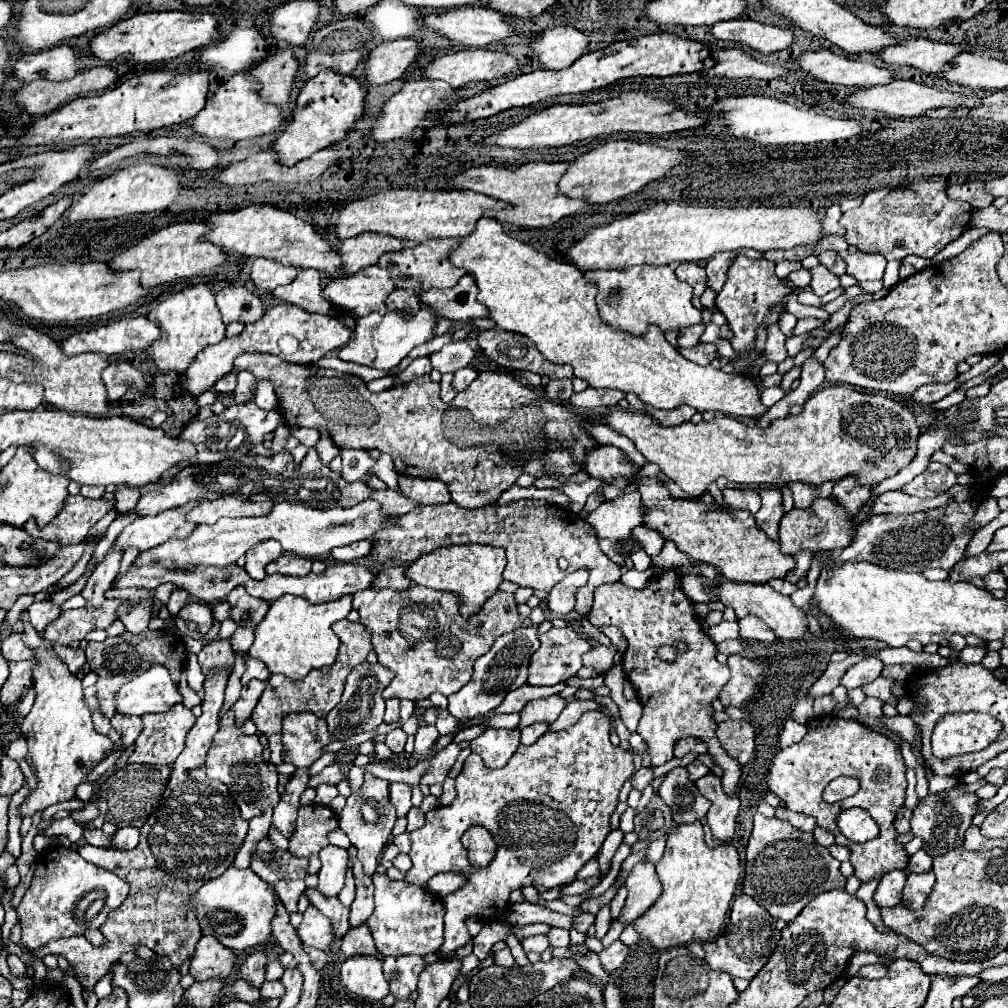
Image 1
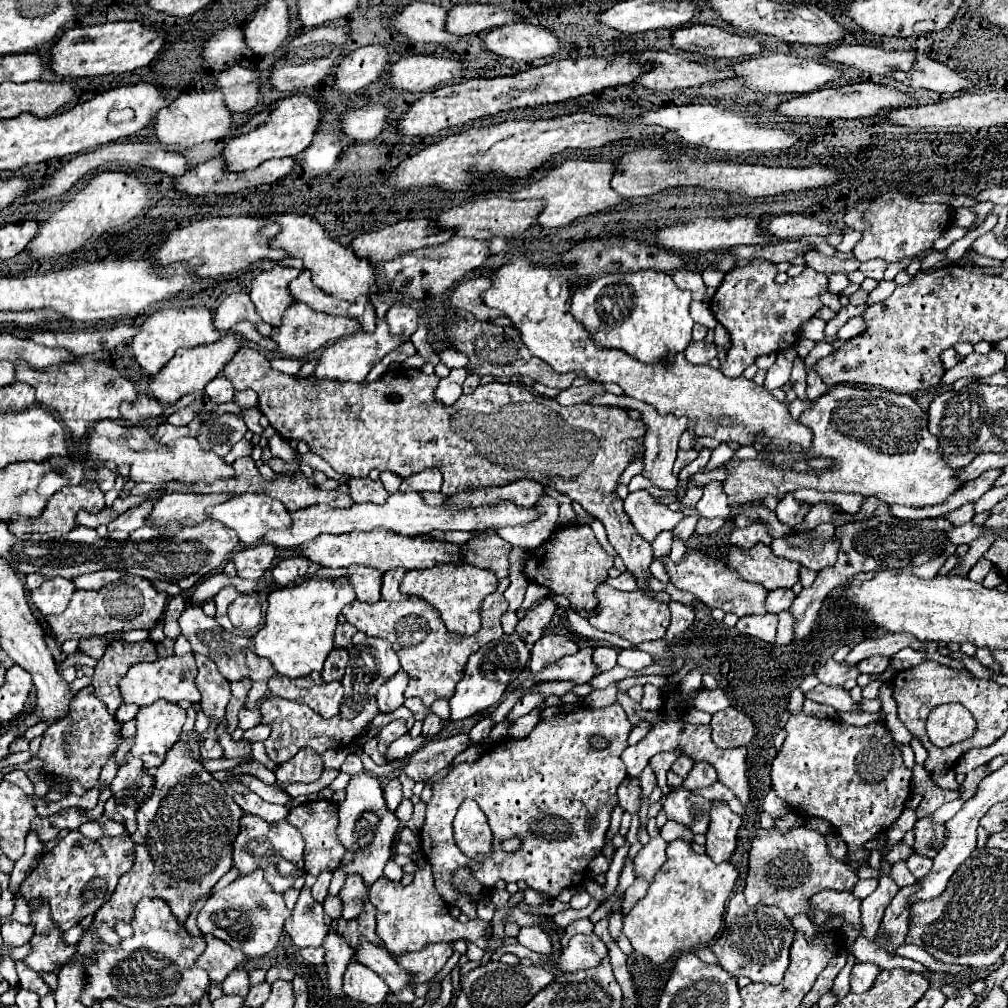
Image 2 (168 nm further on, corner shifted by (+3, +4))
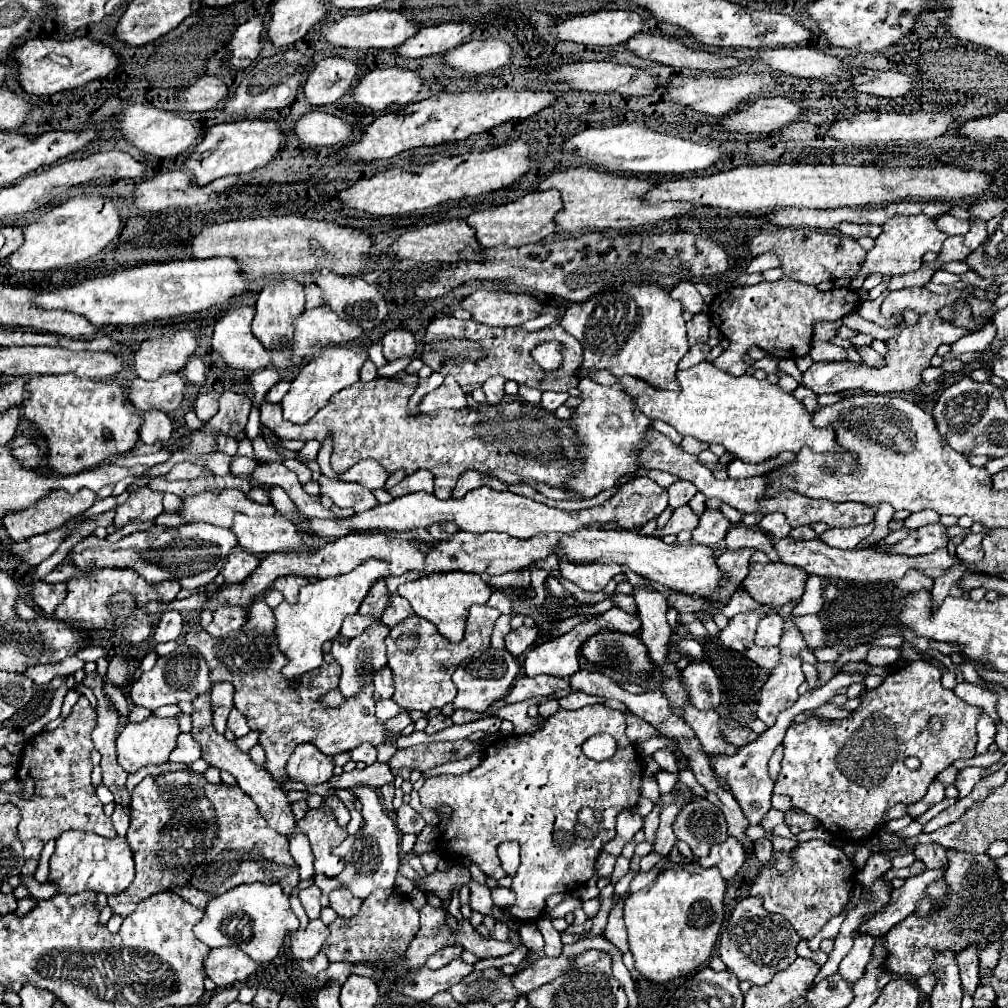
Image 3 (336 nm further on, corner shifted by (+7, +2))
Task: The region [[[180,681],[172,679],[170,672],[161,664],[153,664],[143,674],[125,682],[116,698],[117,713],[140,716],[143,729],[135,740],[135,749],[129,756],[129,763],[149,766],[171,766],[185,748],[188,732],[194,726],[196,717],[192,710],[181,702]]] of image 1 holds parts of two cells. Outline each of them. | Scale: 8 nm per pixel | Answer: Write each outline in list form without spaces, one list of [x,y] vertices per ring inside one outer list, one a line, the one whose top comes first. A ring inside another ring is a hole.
[[[153,664],[143,674],[125,682],[116,698],[117,713],[134,716],[165,712],[183,701],[180,681],[172,679],[161,664]]]
[[[178,703],[170,706],[165,712],[143,714],[141,720],[143,729],[135,740],[135,749],[131,752],[127,762],[149,766],[171,766],[184,750],[186,736],[194,726],[196,717],[191,709],[189,710],[184,704]]]

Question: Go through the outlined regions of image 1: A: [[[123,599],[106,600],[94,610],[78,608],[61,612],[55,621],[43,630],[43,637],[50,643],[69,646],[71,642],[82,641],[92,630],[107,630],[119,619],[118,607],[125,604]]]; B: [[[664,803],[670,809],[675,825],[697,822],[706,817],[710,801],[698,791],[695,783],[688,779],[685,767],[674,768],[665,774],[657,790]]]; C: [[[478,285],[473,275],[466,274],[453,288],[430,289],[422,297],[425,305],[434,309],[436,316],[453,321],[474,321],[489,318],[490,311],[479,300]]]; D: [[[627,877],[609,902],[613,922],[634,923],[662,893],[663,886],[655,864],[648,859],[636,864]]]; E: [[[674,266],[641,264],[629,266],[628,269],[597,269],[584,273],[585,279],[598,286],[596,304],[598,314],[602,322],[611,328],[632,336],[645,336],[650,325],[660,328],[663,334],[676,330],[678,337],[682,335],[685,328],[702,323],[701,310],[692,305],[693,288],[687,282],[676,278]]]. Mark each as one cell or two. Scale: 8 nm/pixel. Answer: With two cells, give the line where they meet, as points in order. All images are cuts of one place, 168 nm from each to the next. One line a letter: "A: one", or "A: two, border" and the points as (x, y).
A: one
B: one
C: one
D: two, border (624, 886), (626, 891), (625, 902), (620, 915), (613, 919)
E: one

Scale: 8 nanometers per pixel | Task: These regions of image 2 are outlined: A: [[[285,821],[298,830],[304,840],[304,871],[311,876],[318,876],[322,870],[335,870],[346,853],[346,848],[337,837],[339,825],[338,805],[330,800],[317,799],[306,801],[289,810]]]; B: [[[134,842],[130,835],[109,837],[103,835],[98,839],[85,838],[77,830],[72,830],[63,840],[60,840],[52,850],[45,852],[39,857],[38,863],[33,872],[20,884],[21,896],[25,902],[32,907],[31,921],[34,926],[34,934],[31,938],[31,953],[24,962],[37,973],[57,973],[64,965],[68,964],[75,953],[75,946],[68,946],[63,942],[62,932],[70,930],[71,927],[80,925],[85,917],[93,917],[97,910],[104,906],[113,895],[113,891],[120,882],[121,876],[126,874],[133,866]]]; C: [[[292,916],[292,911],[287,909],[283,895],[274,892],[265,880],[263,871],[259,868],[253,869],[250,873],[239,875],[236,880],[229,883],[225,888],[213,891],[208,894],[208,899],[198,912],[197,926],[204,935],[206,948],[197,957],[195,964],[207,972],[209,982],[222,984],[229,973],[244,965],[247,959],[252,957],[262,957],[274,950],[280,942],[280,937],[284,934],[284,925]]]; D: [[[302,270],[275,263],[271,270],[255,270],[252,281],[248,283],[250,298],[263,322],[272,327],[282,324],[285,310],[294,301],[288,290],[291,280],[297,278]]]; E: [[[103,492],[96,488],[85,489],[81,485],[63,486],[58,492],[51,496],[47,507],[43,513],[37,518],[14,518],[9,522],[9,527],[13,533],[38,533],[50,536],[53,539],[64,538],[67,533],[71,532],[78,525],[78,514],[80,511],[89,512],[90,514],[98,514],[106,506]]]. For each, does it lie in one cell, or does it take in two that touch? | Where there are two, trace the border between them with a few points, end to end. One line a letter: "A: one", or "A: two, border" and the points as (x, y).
A: one
B: two, border (30, 905), (36, 900), (43, 902), (49, 908), (50, 918), (53, 923), (62, 931)
C: two, border (204, 935), (212, 933), (235, 949), (239, 949), (248, 958)
D: one
E: one

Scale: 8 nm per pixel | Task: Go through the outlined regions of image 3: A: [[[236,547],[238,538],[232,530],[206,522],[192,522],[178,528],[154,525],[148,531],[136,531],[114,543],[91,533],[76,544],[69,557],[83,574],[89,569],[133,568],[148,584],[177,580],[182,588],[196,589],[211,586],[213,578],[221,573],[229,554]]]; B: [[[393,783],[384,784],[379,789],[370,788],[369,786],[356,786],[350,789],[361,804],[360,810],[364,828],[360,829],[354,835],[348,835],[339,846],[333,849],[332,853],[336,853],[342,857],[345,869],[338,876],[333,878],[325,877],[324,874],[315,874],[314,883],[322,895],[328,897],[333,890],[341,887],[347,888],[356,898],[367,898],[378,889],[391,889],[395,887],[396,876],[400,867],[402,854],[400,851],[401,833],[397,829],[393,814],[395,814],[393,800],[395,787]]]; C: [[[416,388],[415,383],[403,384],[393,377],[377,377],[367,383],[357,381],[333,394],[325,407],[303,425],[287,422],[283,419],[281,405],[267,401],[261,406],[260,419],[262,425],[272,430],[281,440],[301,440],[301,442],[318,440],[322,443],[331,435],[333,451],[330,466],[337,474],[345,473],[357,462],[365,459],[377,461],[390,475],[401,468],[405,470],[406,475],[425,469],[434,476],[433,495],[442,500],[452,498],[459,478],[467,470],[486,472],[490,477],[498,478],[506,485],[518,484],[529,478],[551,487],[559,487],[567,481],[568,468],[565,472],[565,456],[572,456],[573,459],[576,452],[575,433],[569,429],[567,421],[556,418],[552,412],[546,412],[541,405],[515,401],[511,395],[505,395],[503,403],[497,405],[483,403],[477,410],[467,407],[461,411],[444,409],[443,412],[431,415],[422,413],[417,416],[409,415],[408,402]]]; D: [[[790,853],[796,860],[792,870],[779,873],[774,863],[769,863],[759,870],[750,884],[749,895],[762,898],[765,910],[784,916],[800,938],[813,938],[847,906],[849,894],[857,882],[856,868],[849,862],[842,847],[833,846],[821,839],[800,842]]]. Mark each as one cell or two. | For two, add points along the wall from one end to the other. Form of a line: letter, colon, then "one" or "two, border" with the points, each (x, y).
A: one
B: two, border (378, 789), (383, 807), (391, 814)
C: one
D: one

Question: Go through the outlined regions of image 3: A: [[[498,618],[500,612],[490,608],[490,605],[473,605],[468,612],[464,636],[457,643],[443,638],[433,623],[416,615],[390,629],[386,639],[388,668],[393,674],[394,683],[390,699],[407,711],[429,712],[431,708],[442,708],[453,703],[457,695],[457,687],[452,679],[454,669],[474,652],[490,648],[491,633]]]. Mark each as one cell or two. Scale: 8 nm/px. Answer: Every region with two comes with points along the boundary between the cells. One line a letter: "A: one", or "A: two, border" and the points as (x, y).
A: one

